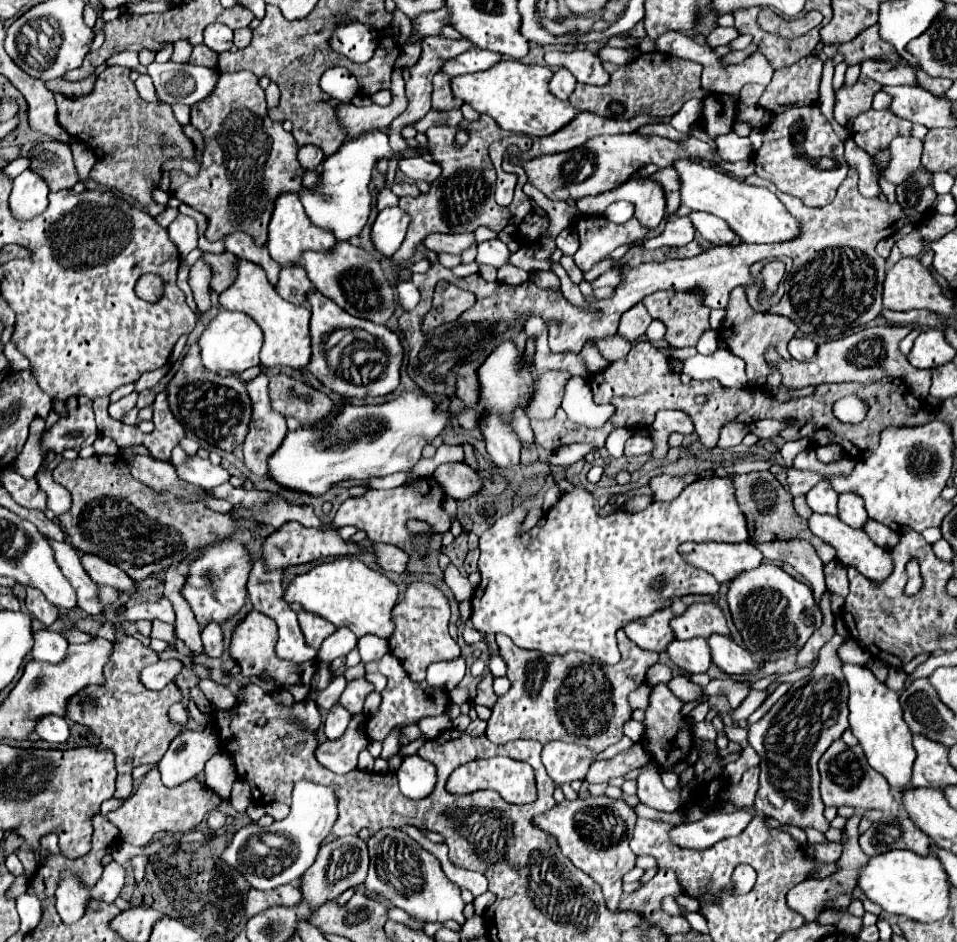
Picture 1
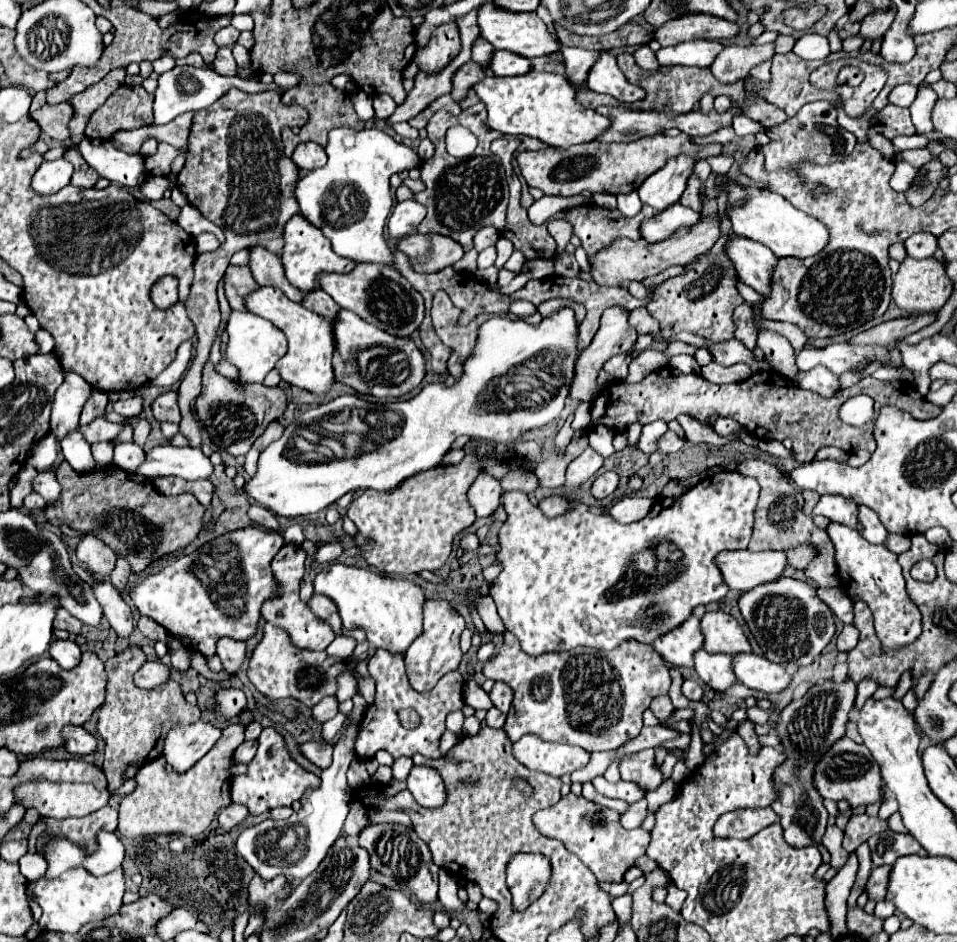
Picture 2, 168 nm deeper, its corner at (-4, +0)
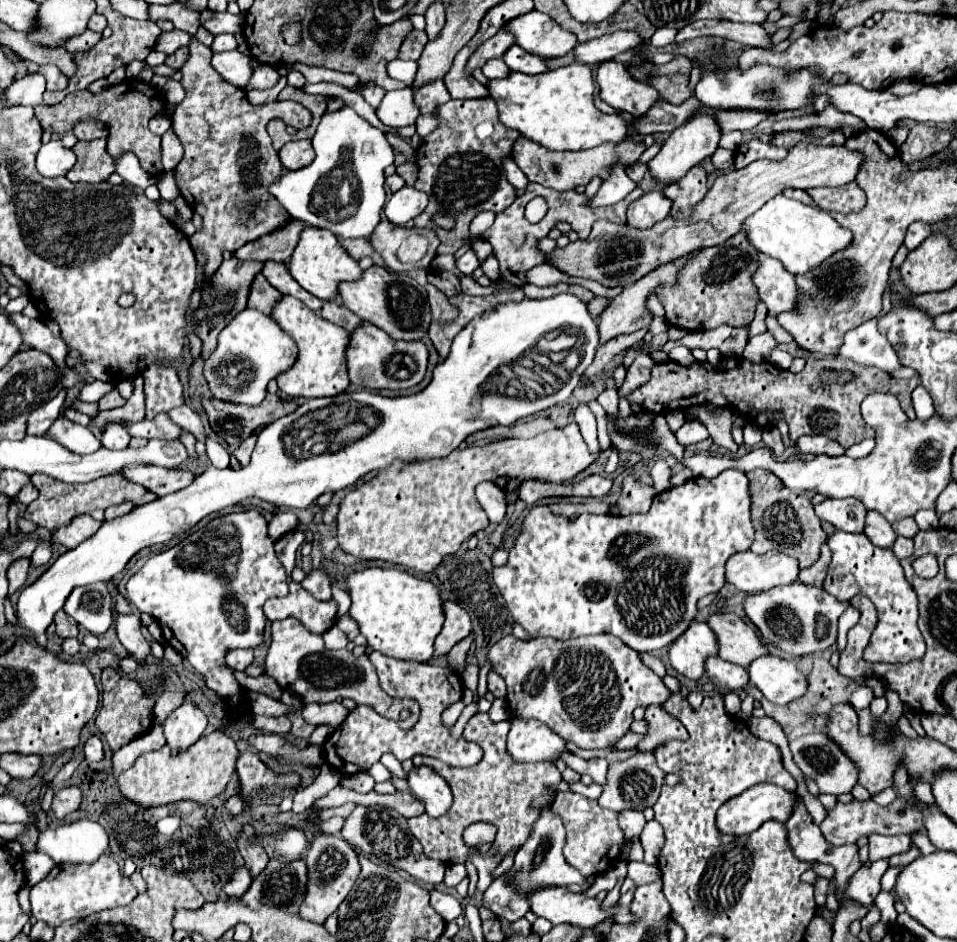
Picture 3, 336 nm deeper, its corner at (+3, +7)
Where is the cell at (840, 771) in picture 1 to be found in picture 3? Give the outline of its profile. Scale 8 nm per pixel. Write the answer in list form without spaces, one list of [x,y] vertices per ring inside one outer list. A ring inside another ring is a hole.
[[[816,731],[812,735],[802,735],[790,741],[790,751],[794,755],[794,763],[808,779],[816,781],[820,793],[830,793],[830,795],[850,793],[858,783],[856,765],[852,763],[852,759],[848,759],[848,755],[844,755],[844,751],[840,751],[840,747],[836,747],[836,743],[832,743],[832,739],[828,739],[826,731]]]

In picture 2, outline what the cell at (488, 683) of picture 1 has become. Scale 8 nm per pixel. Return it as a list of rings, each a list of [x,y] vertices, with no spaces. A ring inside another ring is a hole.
[[[495,682],[489,696],[491,696],[497,710],[501,710],[503,714],[509,712],[509,706],[511,706],[511,700],[513,700],[513,690],[505,682]]]

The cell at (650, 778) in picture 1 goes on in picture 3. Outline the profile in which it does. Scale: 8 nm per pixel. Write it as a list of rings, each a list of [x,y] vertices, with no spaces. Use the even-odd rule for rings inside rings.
[[[652,819],[644,825],[642,829],[642,835],[640,835],[640,841],[642,841],[642,847],[646,851],[646,863],[652,863],[656,865],[658,863],[658,853],[660,853],[660,847],[664,843],[664,833],[662,833],[662,825]]]

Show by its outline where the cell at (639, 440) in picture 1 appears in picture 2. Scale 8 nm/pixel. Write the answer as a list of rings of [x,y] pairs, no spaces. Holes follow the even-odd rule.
[[[667,432],[661,440],[659,440],[659,452],[663,454],[671,454],[671,452],[679,452],[685,446],[685,438],[679,438],[675,432]]]

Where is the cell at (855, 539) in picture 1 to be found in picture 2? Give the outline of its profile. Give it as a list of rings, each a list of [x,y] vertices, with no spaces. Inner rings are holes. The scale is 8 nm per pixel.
[[[833,522],[829,524],[827,534],[835,544],[835,564],[841,588],[853,602],[863,600],[869,604],[875,616],[875,630],[881,642],[881,650],[891,654],[913,644],[921,634],[921,614],[907,594],[897,556],[891,554],[891,550],[887,550],[885,546],[867,542],[857,530],[851,530],[849,526],[839,526]]]

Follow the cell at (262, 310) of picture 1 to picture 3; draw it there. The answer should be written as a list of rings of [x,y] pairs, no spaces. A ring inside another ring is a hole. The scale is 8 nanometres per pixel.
[[[282,295],[274,307],[270,317],[296,341],[298,345],[298,357],[292,369],[284,371],[284,375],[278,375],[278,387],[284,395],[288,397],[332,397],[342,393],[348,385],[348,373],[346,373],[346,361],[344,361],[344,351],[348,345],[348,331],[328,323],[322,319],[318,313],[310,311],[302,301]]]

